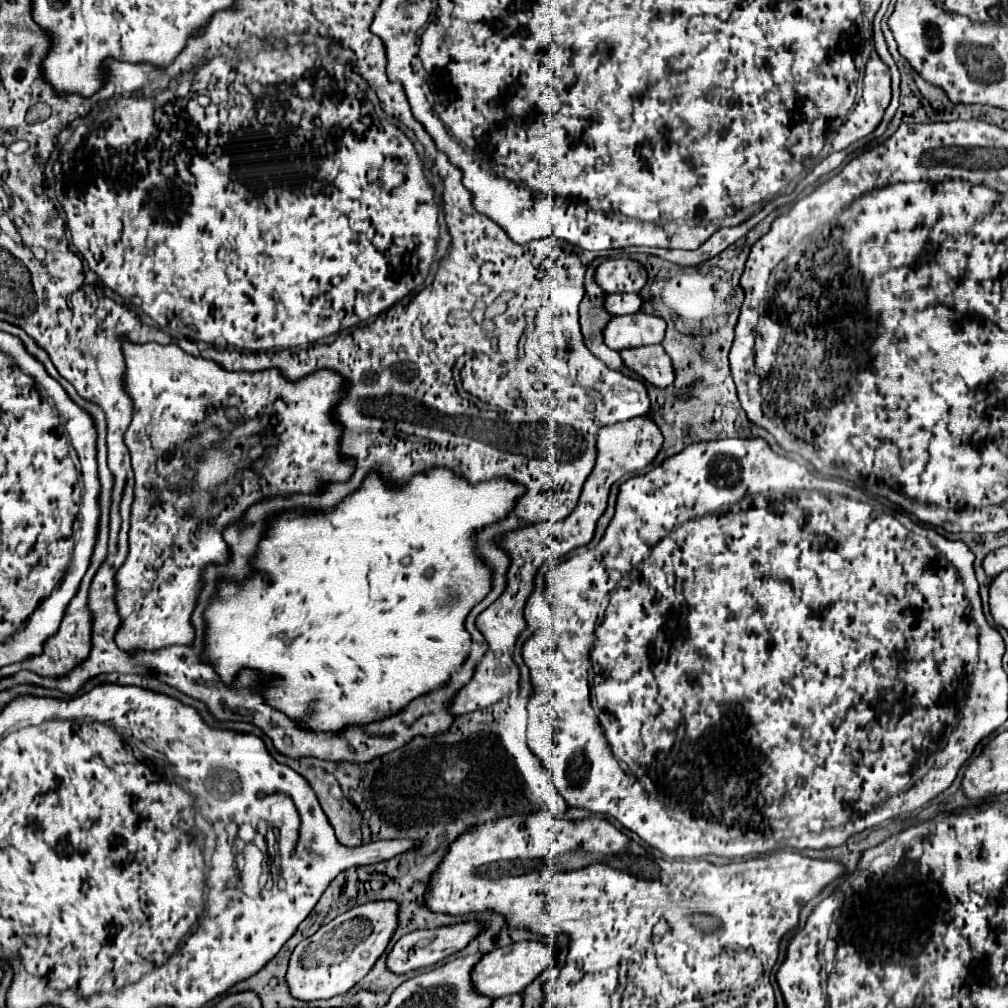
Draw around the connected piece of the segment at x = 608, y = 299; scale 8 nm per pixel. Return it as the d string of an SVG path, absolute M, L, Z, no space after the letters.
M605 294L605 310L613 316L639 312L641 298L637 294Z

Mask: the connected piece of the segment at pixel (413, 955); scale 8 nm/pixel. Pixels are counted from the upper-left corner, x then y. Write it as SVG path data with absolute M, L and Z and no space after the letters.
M475 922L455 924L455 926L441 926L441 928L433 928L433 930L409 932L387 954L387 960L385 960L387 970L395 972L395 974L405 974L405 972L411 972L411 970L429 968L429 966L433 966L433 964L457 954L459 950L463 950L479 932L483 932L483 926L475 924Z

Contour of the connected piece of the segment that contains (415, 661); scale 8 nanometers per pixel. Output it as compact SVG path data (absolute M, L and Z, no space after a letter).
M437 468L431 472L423 472L419 476L413 476L407 488L395 488L395 490L387 488L387 484L377 474L371 474L365 478L363 486L355 494L347 496L331 512L315 512L315 514L289 512L289 514L281 514L273 518L269 522L267 538L263 538L259 544L259 552L255 558L257 572L253 574L255 578L253 588L247 588L247 582L243 582L241 586L233 582L221 582L215 600L205 610L205 620L207 620L207 636L205 636L207 646L203 654L207 656L205 660L215 664L219 676L227 684L235 678L235 672L239 672L239 668L255 668L267 676L279 674L281 680L273 678L263 692L263 696L267 696L265 698L267 704L285 712L301 726L317 730L317 732L339 730L349 724L367 724L367 720L381 720L385 716L391 716L393 712L399 712L413 698L429 690L441 688L449 680L451 672L465 662L469 654L469 646L471 646L471 638L463 626L465 616L491 590L491 570L479 560L479 556L475 556L473 532L483 528L485 524L491 524L507 516L507 512L511 512L511 506L515 506L515 500L523 492L525 490L519 484L511 484L503 478L495 478L495 480L479 482L479 484L467 484L467 480L455 476L447 468Z

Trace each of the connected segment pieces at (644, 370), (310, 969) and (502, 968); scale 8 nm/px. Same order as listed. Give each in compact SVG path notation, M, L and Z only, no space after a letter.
M651 344L651 346L639 346L639 348L625 348L619 352L623 358L623 364L637 372L641 378L651 382L657 388L665 388L673 384L675 372L671 366L669 356L665 354L661 344Z
M391 900L367 902L337 916L321 926L313 936L301 940L289 956L287 986L297 1000L329 1000L347 992L369 970L371 964L385 952L397 928L397 904Z
M515 942L505 948L497 948L489 954L485 954L479 964L475 964L471 972L473 988L481 996L489 998L501 998L509 994L519 994L527 984L531 984L537 976L541 976L551 964L549 948L541 942Z

